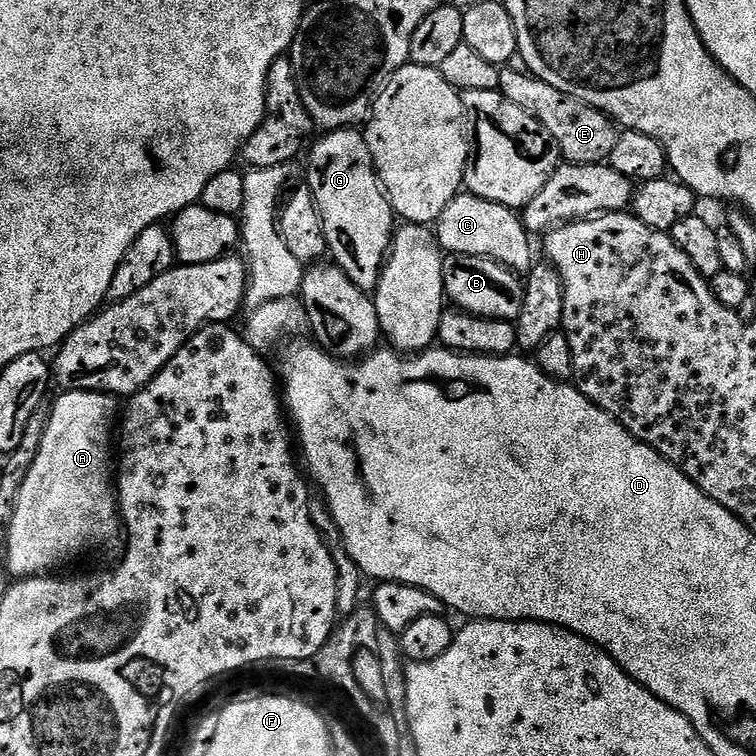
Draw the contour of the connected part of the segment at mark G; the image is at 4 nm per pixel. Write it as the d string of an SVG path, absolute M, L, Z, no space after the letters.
M338 128L325 131L321 136L324 137L311 145L312 153L311 148L307 153L306 187L316 200L316 209L324 223L331 259L354 286L372 294L380 281L398 220L372 164L364 132L356 128Z

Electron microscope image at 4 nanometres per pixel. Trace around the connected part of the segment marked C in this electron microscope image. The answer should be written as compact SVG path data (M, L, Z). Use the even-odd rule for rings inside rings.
M471 194L455 196L450 206L442 210L434 231L445 253L453 256L485 256L497 260L517 274L526 274L532 269L533 237L525 228L523 219L513 209L498 202L483 200Z

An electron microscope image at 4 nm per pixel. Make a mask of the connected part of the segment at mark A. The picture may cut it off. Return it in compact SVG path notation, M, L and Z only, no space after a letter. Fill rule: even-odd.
M60 392L57 397L56 404L51 405L50 422L46 426L38 458L34 458L34 466L30 466L26 482L22 482L22 494L18 494L18 506L8 527L6 567L12 578L43 576L53 570L60 570L56 568L94 551L95 548L106 547L122 532L118 497L114 487L117 397L110 396L107 392Z

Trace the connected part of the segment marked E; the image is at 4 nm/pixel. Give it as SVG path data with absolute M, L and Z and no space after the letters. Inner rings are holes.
M504 66L500 68L500 87L498 91L514 106L526 110L556 140L560 155L570 164L602 164L607 161L614 150L614 142L618 135L617 125L594 106L566 94L562 90L554 90L550 82L542 82L538 77L521 70L519 67Z

